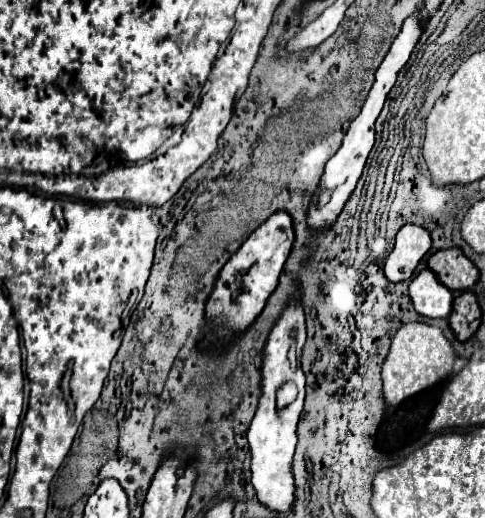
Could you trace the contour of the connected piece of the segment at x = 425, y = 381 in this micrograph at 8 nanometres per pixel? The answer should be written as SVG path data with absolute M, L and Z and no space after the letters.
M407 323L403 325L391 341L389 353L383 361L383 399L385 405L395 407L407 397L413 397L435 383L447 379L453 373L453 363L457 355L451 343L445 339L439 327L427 323Z

